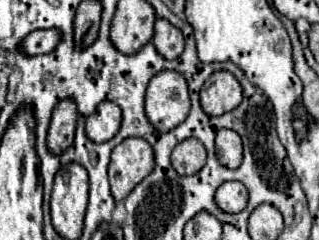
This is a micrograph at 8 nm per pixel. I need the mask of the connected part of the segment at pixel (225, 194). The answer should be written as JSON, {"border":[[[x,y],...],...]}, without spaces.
{"border":[[[225,181],[215,193],[215,201],[217,201],[217,205],[223,211],[239,213],[239,211],[243,211],[247,207],[249,193],[247,193],[247,187],[243,183],[239,183],[239,181]]]}

